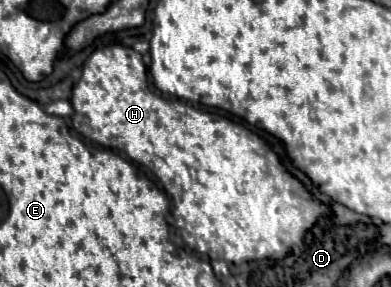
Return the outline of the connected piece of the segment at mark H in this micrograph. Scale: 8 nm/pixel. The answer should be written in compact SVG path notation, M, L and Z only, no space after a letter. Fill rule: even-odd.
M106 45L106 47L100 47L96 51L92 51L92 55L84 61L82 65L82 77L80 81L74 85L72 89L72 125L74 129L88 137L88 139L94 139L98 141L100 145L104 147L110 147L114 151L120 151L124 153L130 161L142 165L142 167L148 167L162 183L162 187L166 189L166 193L170 195L172 203L172 215L175 219L174 229L185 243L185 245L194 250L201 256L208 256L210 259L224 259L224 261L230 261L230 263L242 263L242 261L256 261L256 259L280 259L284 257L294 245L298 245L304 237L304 233L314 225L314 221L320 217L320 215L326 215L330 213L330 209L326 205L322 205L320 201L314 201L314 197L302 187L302 183L298 179L294 179L286 169L284 165L280 163L278 155L268 147L268 143L264 143L256 133L252 133L248 127L240 125L240 123L234 123L230 121L228 117L218 117L214 113L208 113L208 111L200 111L200 109L194 109L192 105L184 103L184 101L168 101L168 99L162 99L160 95L152 93L148 83L146 83L146 65L142 61L142 55L130 47L124 47L124 45Z

